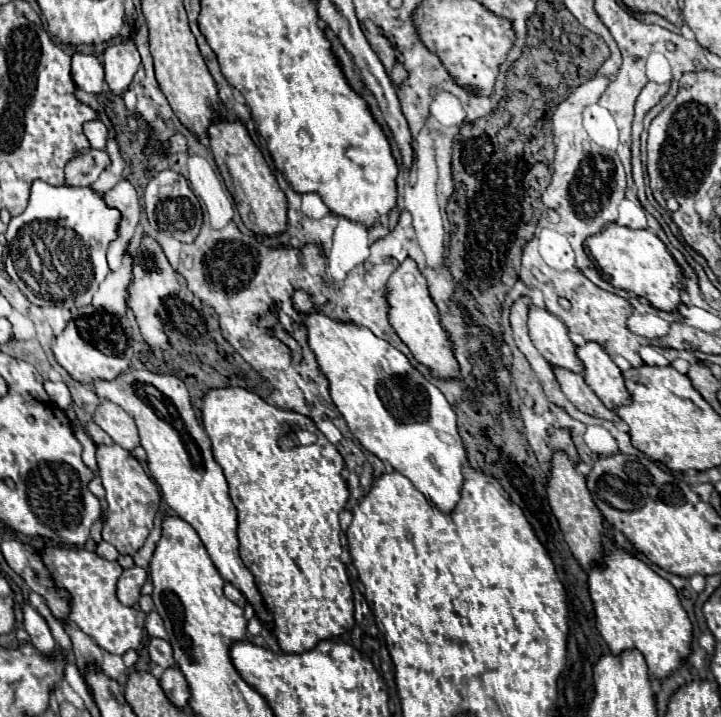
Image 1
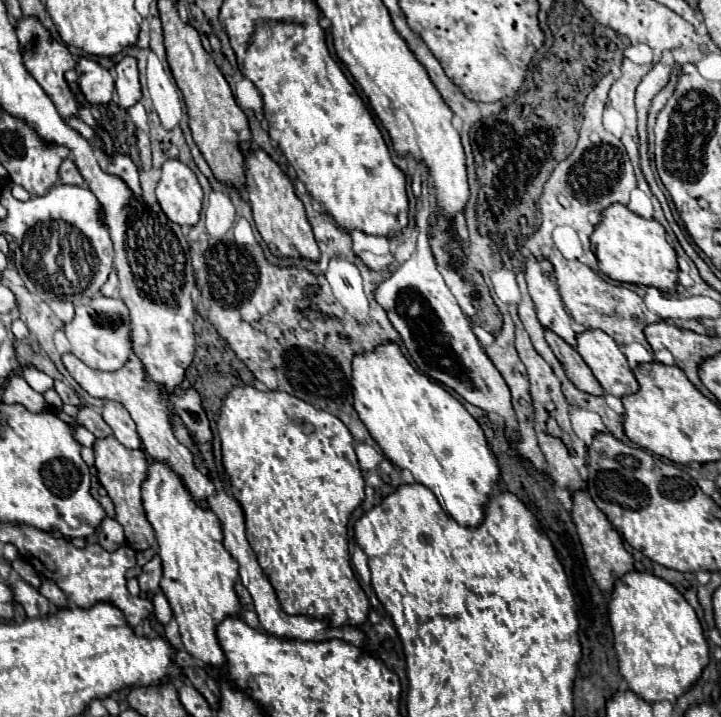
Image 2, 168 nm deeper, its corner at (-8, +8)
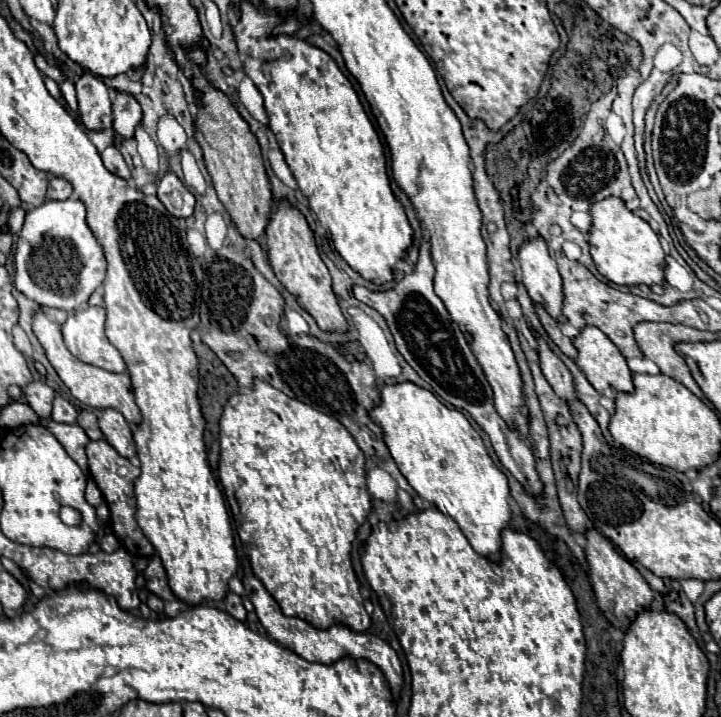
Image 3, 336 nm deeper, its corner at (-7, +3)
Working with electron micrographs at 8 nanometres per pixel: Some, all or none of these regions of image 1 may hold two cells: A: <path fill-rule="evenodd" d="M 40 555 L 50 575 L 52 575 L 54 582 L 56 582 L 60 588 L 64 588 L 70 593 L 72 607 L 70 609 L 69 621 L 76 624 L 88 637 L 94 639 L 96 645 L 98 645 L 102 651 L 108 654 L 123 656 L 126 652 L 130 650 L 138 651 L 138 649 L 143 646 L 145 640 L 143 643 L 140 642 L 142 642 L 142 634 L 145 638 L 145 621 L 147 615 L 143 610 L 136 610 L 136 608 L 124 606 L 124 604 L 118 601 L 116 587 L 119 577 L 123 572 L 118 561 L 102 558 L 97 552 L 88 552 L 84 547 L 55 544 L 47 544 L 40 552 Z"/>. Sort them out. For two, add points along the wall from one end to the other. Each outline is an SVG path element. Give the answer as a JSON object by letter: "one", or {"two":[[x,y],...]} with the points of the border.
{"A":"one"}

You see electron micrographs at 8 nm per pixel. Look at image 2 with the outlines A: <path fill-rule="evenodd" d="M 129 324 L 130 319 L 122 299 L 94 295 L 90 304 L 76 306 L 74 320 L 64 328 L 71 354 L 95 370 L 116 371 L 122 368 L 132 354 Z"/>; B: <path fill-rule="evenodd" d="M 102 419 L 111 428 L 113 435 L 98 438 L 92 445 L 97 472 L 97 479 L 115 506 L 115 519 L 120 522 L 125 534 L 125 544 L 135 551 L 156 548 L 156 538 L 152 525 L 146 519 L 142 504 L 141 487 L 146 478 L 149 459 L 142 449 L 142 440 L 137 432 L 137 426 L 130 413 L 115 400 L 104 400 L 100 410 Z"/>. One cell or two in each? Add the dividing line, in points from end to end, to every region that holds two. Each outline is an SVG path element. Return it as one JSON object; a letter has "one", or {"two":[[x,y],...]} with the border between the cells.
{"A":"one","B":{"two":[[113,434],[115,439],[123,446],[130,449],[141,448]]}}

